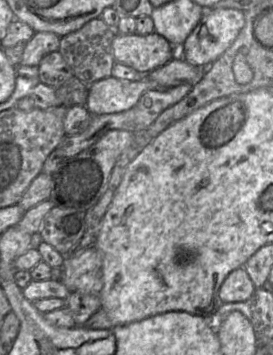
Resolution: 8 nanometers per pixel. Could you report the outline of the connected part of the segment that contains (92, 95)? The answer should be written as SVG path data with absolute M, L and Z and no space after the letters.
M110 76L88 87L85 107L91 115L123 112L134 106L145 92L155 89L164 88L147 77L126 80Z

